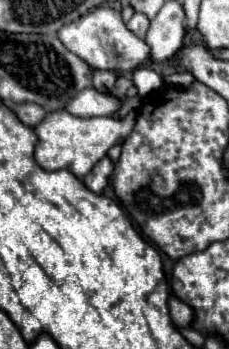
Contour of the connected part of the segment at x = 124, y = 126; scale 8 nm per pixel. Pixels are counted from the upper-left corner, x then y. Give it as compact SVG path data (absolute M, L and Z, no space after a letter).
M68 111L46 113L46 117L34 127L34 133L38 137L38 143L34 149L34 159L46 171L68 169L78 179L82 179L84 175L88 175L88 171L94 167L94 163L106 155L106 151L112 145L116 145L128 137L134 121L136 121L136 111L126 115L126 119L122 119L122 121L118 121L114 117L82 119L82 117L72 117Z

